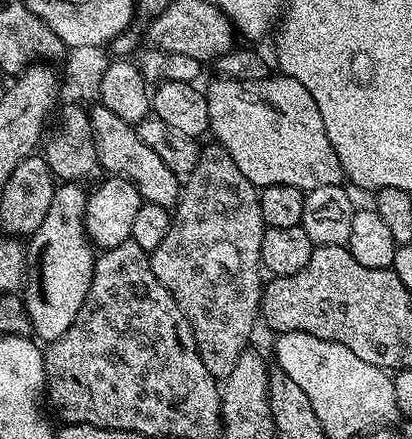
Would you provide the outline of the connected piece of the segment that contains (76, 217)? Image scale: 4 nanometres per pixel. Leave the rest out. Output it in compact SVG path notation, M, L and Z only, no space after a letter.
M61 183L54 188L51 207L43 223L27 241L27 276L23 286L25 310L33 324L34 334L45 343L59 339L87 299L93 278L95 249L85 234L86 186L81 183Z

